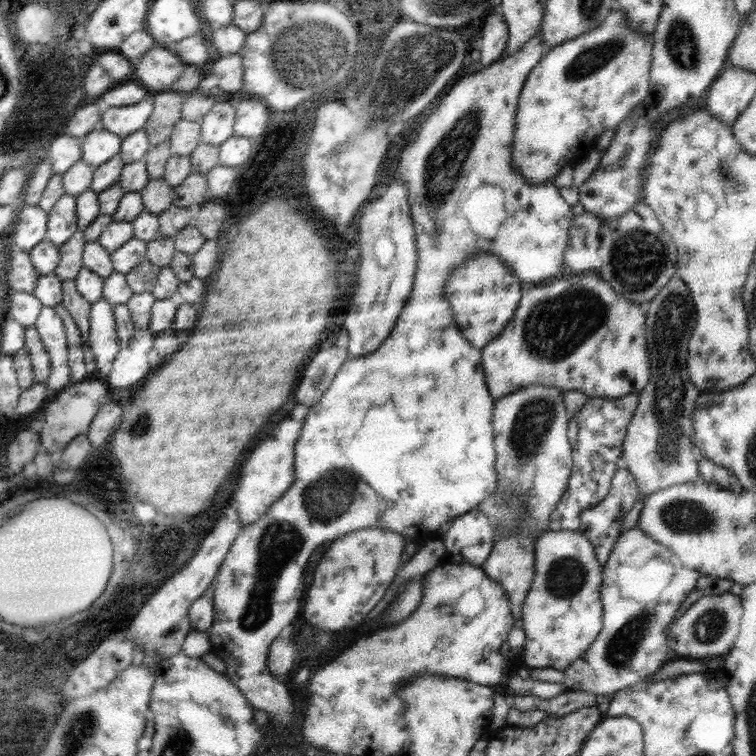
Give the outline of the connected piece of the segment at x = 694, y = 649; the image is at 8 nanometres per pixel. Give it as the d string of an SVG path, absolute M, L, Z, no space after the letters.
M732 592L702 596L668 628L667 643L674 652L685 658L718 659L718 656L725 655L733 647L739 635L742 617L740 598Z

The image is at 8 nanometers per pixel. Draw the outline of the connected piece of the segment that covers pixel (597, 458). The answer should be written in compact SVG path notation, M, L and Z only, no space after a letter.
M632 393L617 399L588 397L581 409L571 415L567 435L572 447L573 467L565 493L550 515L546 529L576 531L581 525L580 513L594 508L608 494L611 480L621 464L623 442L628 423L639 403L639 394Z

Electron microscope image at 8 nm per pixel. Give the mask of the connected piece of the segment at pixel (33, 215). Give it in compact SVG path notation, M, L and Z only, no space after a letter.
M25 205L19 210L16 228L11 234L13 247L29 252L40 241L46 239L47 215L38 206Z

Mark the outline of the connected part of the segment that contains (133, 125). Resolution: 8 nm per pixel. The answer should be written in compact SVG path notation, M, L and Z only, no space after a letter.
M148 100L128 106L103 107L100 127L124 138L143 130L152 111L152 103Z

